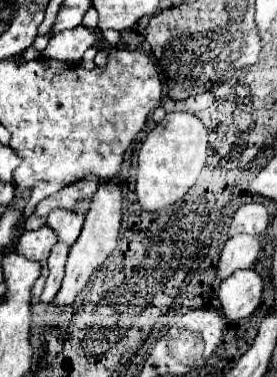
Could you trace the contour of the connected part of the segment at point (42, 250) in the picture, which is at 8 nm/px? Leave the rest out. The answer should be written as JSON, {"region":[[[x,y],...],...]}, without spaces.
{"region":[[[42,226],[40,230],[34,232],[24,232],[16,244],[16,254],[26,256],[28,260],[36,260],[36,262],[46,262],[52,246],[56,244],[56,236],[48,226]]]}

